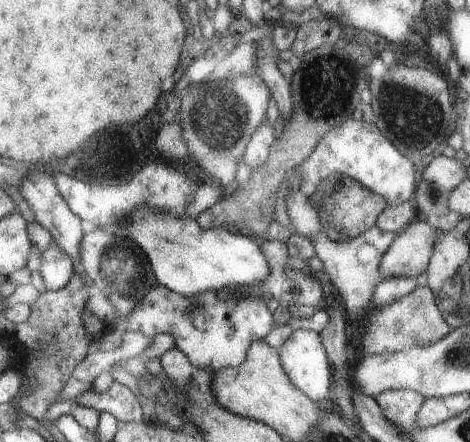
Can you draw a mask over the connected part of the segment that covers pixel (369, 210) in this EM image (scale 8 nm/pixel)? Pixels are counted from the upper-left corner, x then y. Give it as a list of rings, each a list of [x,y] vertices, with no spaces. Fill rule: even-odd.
[[[331,173],[323,181],[319,181],[313,193],[308,191],[308,196],[309,201],[317,209],[317,219],[321,223],[323,235],[331,241],[346,240],[369,229],[374,225],[377,215],[387,205],[381,195],[365,189],[350,177],[338,173]]]

